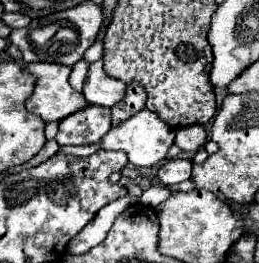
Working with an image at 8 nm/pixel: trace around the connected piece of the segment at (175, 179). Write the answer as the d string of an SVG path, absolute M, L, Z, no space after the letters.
M177 158L177 160L167 160L161 168L159 168L159 172L157 172L157 176L159 176L159 180L163 182L163 184L179 184L179 182L185 182L185 180L189 180L189 176L191 176L191 160L187 160L187 158Z

